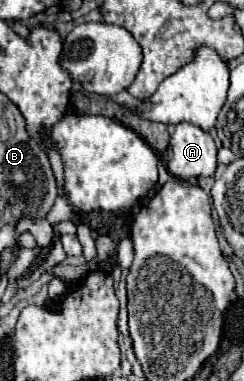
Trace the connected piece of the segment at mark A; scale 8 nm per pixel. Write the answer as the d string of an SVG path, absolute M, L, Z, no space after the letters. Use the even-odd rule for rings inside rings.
M177 123L165 151L167 169L179 179L209 177L217 169L217 147L209 133L193 123Z

